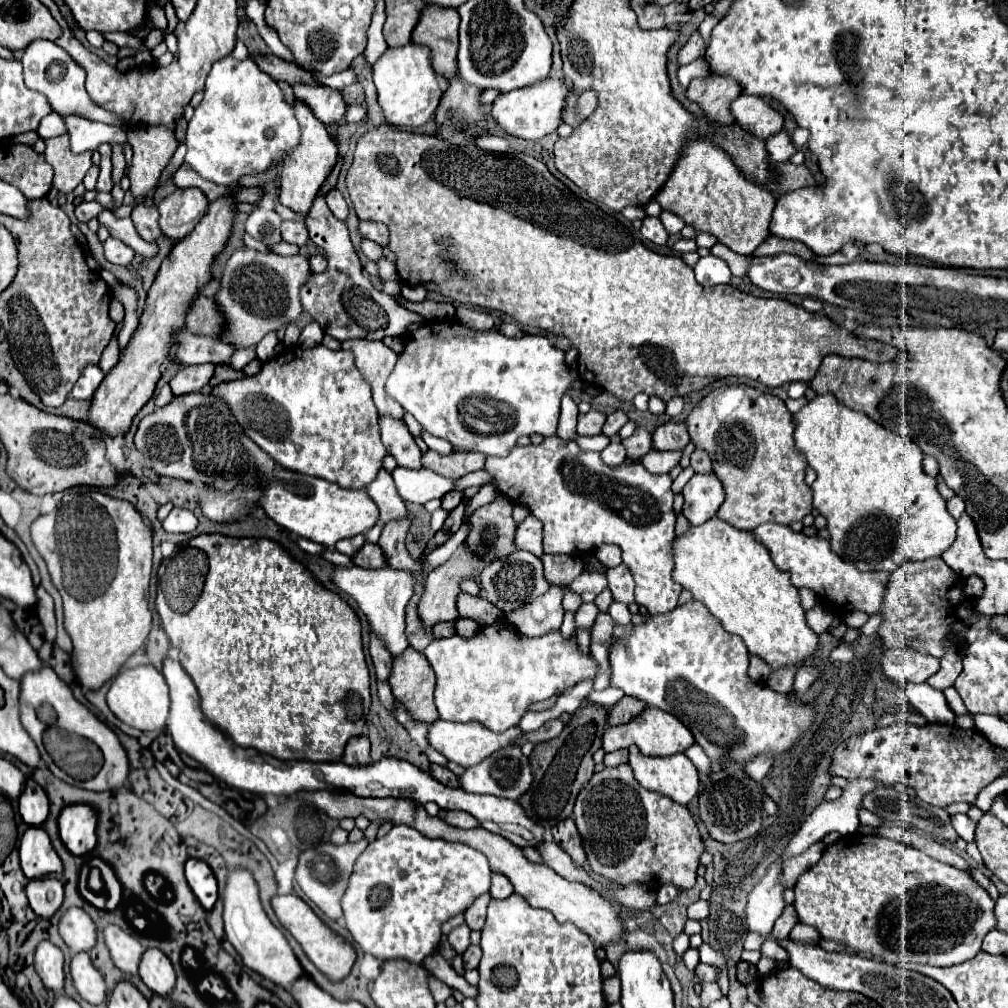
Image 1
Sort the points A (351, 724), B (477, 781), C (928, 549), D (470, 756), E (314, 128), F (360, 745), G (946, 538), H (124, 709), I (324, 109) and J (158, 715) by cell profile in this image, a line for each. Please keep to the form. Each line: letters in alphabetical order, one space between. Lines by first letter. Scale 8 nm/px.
A
B
C G
D
E
F
H J
I

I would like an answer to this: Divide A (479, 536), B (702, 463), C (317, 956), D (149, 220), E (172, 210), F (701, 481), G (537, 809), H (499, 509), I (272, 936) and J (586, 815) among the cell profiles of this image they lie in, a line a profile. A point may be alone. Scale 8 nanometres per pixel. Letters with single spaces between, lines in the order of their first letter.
A H
B
C
D
E
F
G
I
J

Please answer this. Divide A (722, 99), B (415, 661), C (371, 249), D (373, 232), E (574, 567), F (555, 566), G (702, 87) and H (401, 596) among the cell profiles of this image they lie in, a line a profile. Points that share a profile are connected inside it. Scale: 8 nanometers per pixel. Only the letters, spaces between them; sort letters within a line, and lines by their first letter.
A G
B
C
D
E F
H

